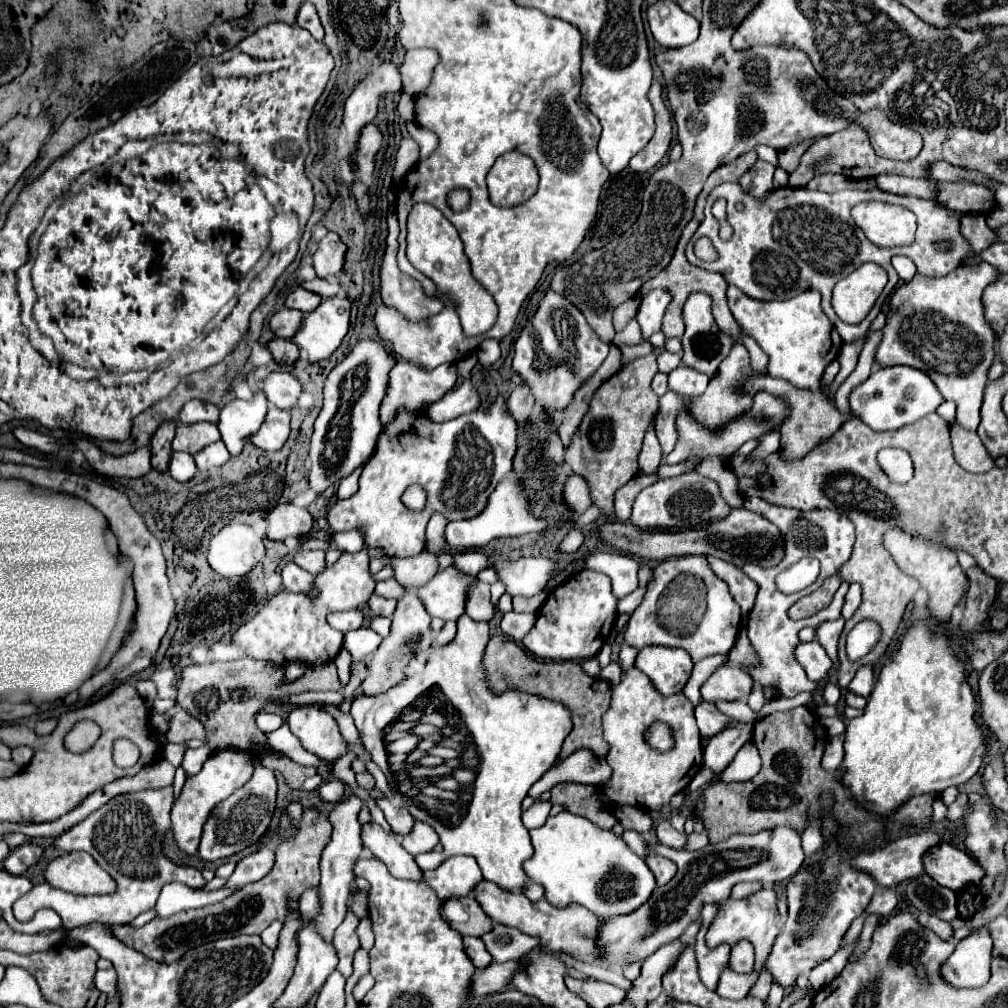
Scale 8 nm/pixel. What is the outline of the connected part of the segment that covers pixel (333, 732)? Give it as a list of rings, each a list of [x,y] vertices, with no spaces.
[[[311,705],[289,713],[291,733],[301,745],[325,761],[335,761],[347,753],[347,743],[331,713]]]

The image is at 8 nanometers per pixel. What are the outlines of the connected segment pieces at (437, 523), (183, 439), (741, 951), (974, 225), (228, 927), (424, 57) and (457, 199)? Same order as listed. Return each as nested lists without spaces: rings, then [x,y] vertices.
[[[435,513],[427,525],[427,551],[429,553],[443,553],[447,549],[447,543],[445,543],[445,525],[447,525],[447,519],[439,513]]]
[[[179,423],[175,429],[173,451],[185,451],[185,453],[195,455],[203,447],[207,447],[219,439],[221,439],[221,433],[215,423],[193,423],[193,425]]]
[[[741,941],[733,945],[729,967],[737,969],[737,973],[749,973],[753,969],[753,947],[749,941]]]
[[[965,215],[963,221],[961,221],[961,231],[973,247],[973,253],[969,257],[977,255],[977,251],[981,251],[983,247],[997,243],[995,233],[985,223],[985,215]]]
[[[315,809],[303,811],[303,819],[297,827],[293,827],[287,813],[281,817],[283,841],[277,847],[275,865],[269,875],[263,879],[245,885],[239,893],[227,897],[227,901],[195,909],[189,913],[177,913],[167,919],[153,919],[151,923],[135,929],[131,925],[111,925],[109,931],[129,947],[135,947],[145,957],[155,959],[159,963],[173,963],[185,951],[189,951],[189,933],[191,947],[199,947],[203,943],[211,943],[217,939],[233,937],[233,935],[261,935],[273,921],[285,921],[289,913],[299,909],[299,899],[303,891],[319,885],[319,857],[331,837],[331,823]]]
[[[411,49],[401,65],[403,91],[407,95],[423,93],[433,79],[433,69],[439,63],[439,53],[435,49]]]
[[[453,189],[449,195],[447,195],[447,205],[453,209],[453,211],[461,211],[469,205],[469,191],[467,189]]]

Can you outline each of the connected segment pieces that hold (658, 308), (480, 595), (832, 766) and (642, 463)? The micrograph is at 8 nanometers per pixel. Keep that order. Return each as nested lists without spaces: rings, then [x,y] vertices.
[[[653,289],[641,299],[635,319],[641,325],[643,339],[649,339],[653,333],[661,331],[661,321],[669,303],[671,303],[669,289]]]
[[[477,583],[469,601],[467,601],[467,615],[477,621],[491,621],[495,615],[495,605],[491,603],[491,593],[487,583]]]
[[[843,735],[829,739],[821,759],[821,767],[825,771],[837,771],[841,767],[841,761],[843,761]]]
[[[652,421],[639,453],[639,473],[655,473],[661,460],[662,449],[655,433],[655,421]]]

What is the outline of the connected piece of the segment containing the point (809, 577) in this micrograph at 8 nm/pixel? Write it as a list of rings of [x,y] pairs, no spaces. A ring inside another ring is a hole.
[[[801,559],[791,569],[783,571],[777,577],[777,587],[785,589],[785,593],[795,593],[811,585],[819,575],[819,561],[815,559]]]

